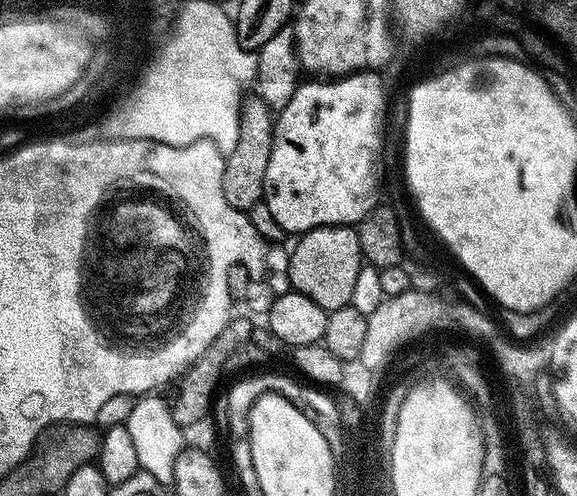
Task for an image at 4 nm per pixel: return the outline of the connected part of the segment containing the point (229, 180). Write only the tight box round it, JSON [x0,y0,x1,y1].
[222,94,273,212]

